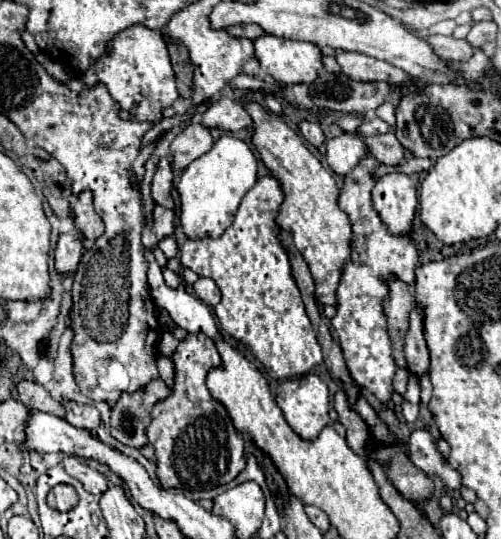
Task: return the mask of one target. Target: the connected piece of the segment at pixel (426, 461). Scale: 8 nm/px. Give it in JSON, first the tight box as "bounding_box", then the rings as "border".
{"bounding_box":[409,429,461,489],"border":[[[415,429],[409,437],[411,461],[427,475],[437,475],[451,489],[461,487],[461,475],[445,461],[427,429]]]}

